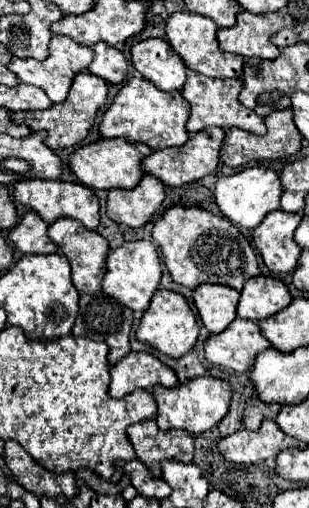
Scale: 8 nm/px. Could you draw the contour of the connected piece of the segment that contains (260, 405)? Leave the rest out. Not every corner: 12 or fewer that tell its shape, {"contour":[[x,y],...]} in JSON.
{"contour":[[258,398],[246,402],[242,424],[258,430],[264,418],[278,414],[278,404],[266,404]]}

